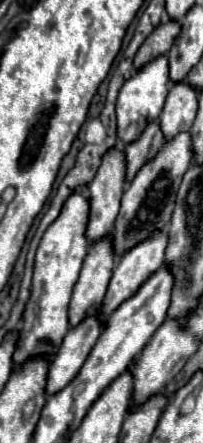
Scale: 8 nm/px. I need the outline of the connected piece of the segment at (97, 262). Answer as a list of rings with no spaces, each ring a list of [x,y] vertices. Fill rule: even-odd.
[[[104,238],[90,244],[88,256],[84,258],[80,278],[74,286],[70,300],[70,326],[78,326],[84,318],[96,316],[96,312],[100,312],[112,268],[112,240]]]

